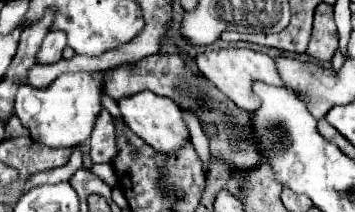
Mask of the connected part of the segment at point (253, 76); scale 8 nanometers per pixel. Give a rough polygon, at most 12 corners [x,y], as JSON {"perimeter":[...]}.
{"perimeter":[[250,49],[196,59],[240,109],[258,111],[256,81],[284,87],[274,59]]}

